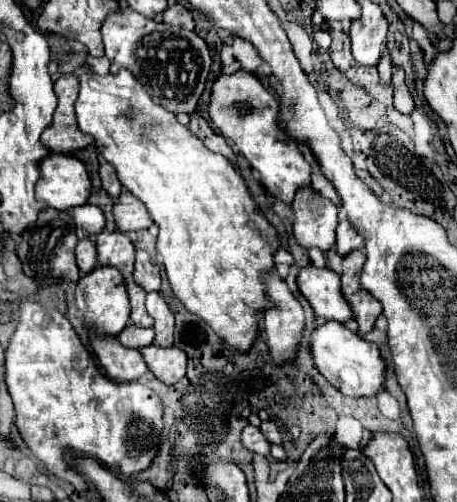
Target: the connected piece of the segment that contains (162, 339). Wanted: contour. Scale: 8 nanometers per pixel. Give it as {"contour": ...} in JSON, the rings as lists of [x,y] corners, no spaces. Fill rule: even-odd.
{"contour":[[[150,292],[146,296],[146,310],[154,318],[154,330],[156,330],[154,342],[158,346],[172,346],[174,344],[174,314],[158,292]]]}

